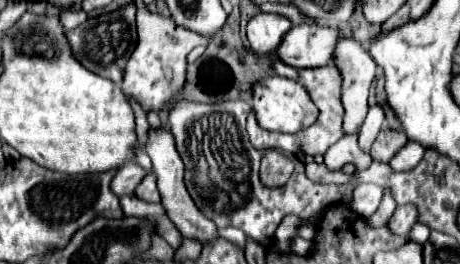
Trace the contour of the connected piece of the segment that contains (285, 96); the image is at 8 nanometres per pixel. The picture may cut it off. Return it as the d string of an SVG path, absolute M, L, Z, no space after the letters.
M267 76L259 84L255 84L253 108L257 114L259 126L273 130L273 132L289 132L289 134L309 128L319 116L319 110L313 104L307 88L297 80L289 80L289 78L281 78L281 76Z

